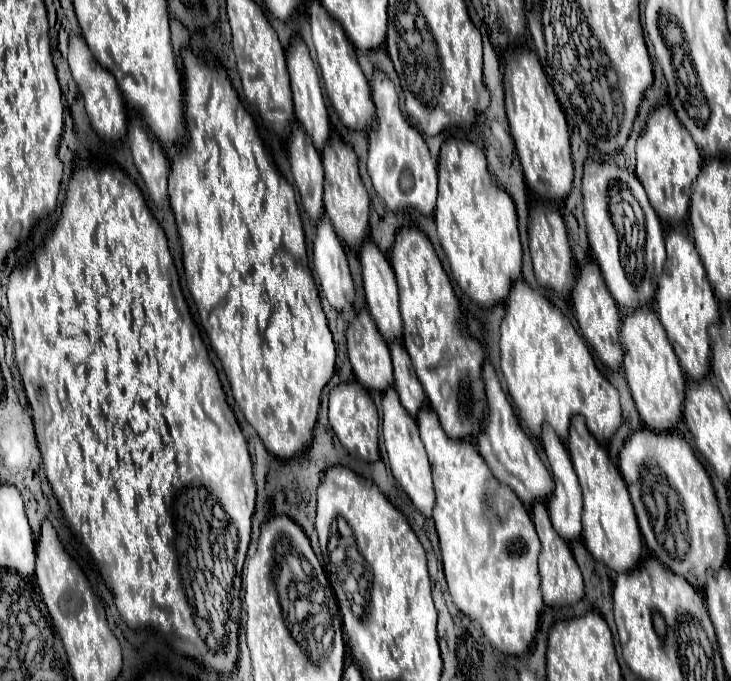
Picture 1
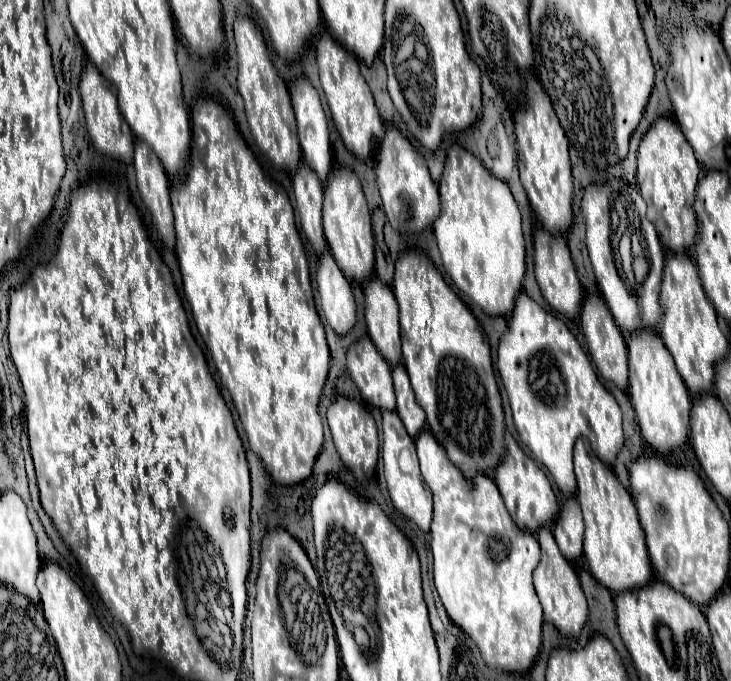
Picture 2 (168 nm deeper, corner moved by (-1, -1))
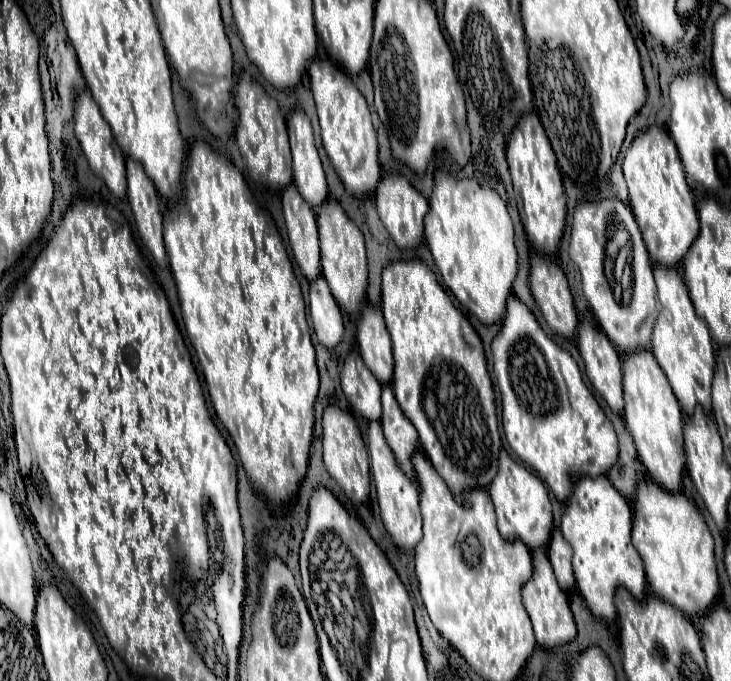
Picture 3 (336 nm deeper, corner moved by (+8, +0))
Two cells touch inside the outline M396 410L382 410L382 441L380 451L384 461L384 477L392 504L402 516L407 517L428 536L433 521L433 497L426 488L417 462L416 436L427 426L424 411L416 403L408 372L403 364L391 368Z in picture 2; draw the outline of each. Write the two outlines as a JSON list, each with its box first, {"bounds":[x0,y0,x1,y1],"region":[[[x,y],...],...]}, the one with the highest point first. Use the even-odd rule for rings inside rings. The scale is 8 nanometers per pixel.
[{"bounds":[391,364,427,440],"region":[[[403,364],[391,368],[391,374],[396,398],[396,414],[400,417],[409,438],[416,440],[416,436],[427,426],[424,411],[416,403],[408,372]]]},{"bounds":[380,410,433,536],"region":[[[382,410],[382,441],[380,451],[384,461],[384,477],[392,504],[402,516],[407,517],[428,536],[433,521],[433,497],[426,488],[417,462],[415,440],[409,438],[396,411]]]}]

